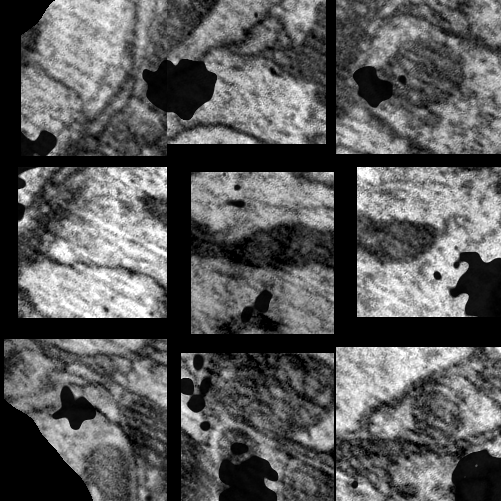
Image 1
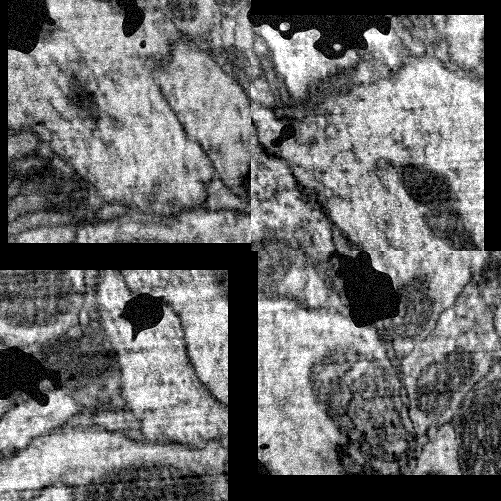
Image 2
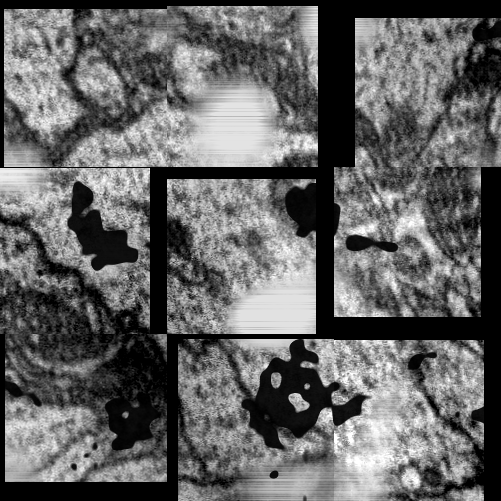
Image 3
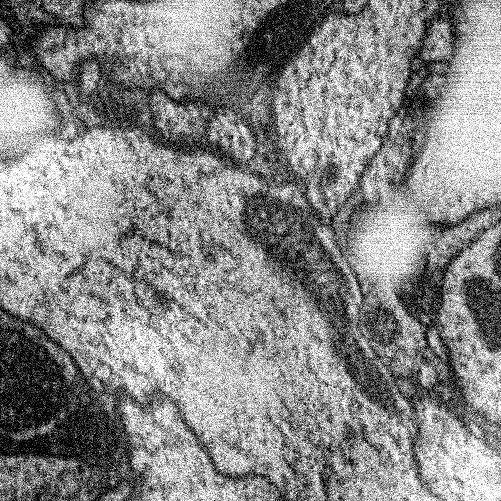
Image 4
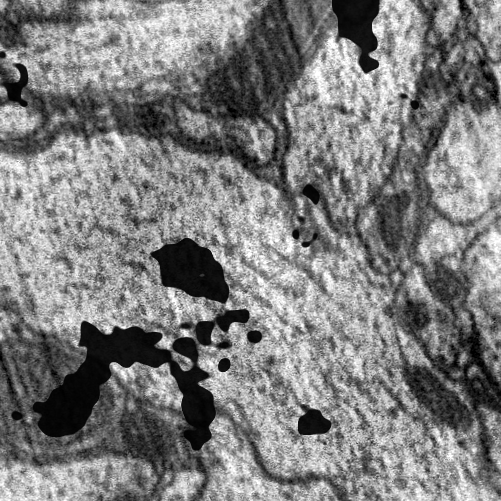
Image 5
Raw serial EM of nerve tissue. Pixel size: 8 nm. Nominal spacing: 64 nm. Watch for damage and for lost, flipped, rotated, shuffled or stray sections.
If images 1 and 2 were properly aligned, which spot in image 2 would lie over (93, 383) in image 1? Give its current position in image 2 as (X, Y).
(241, 42)

